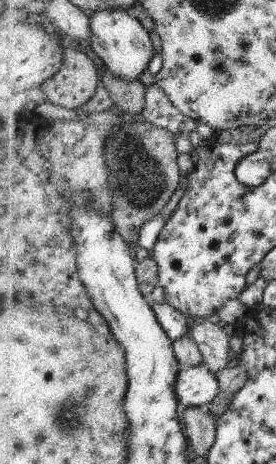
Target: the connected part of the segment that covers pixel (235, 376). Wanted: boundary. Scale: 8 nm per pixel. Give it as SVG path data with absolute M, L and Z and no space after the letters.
M243 363L225 368L218 375L221 382L221 393L208 408L215 415L223 416L231 409L236 395L247 385L250 375Z

